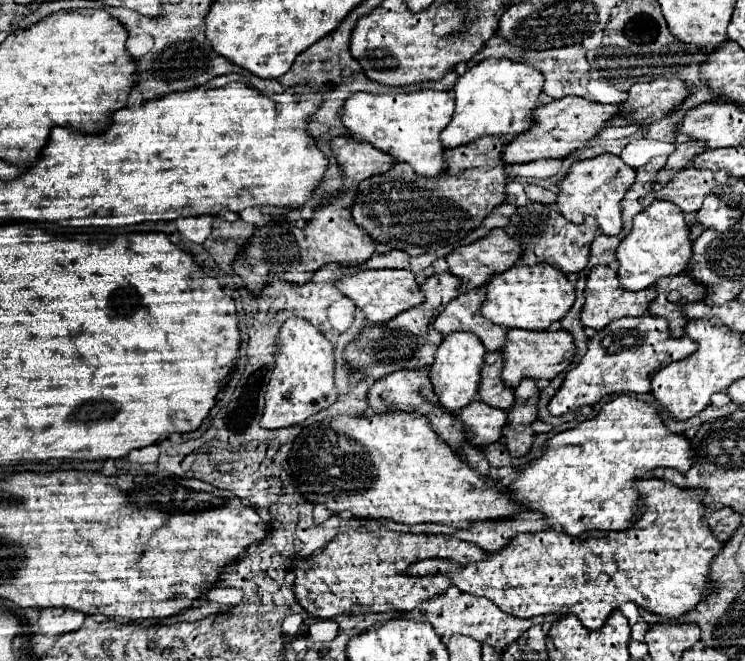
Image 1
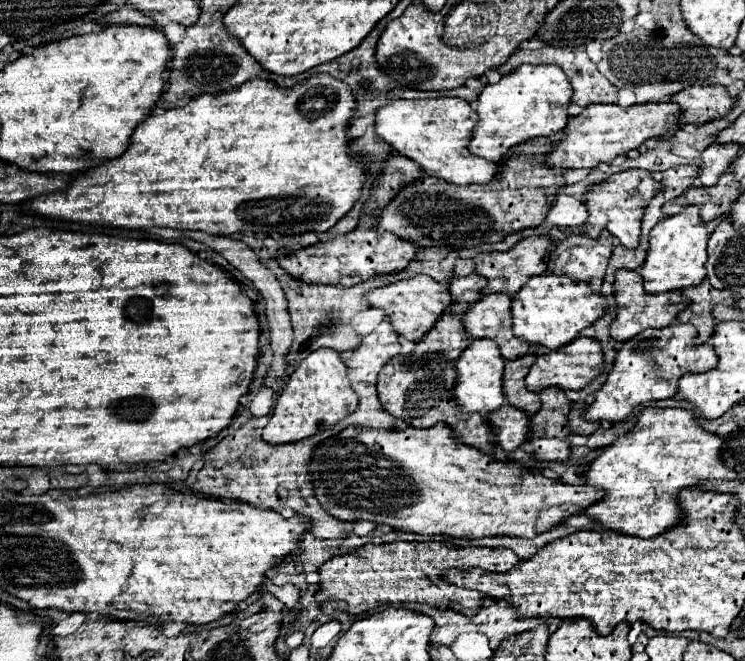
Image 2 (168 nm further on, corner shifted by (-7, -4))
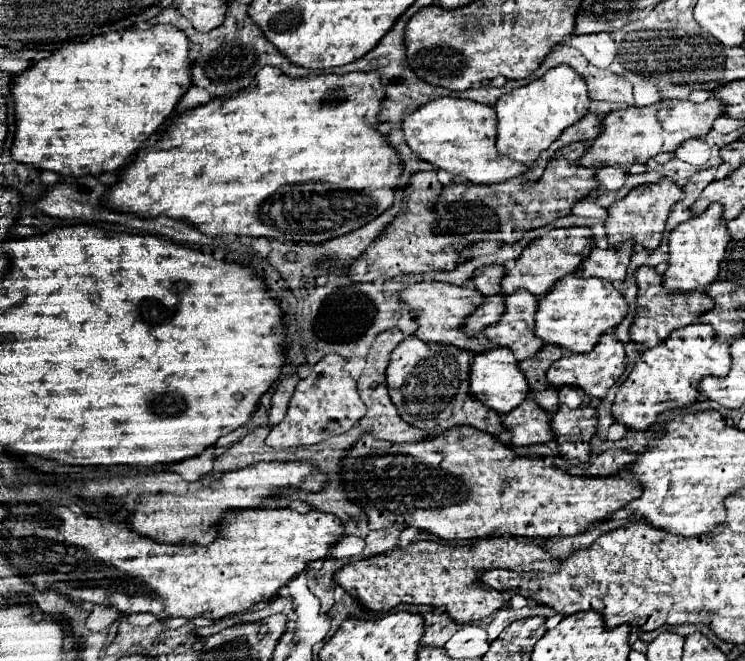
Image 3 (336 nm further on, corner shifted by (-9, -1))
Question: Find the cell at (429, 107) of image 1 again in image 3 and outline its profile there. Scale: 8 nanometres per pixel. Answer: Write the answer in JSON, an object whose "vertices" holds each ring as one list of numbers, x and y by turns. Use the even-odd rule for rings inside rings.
{"vertices":[[443,97,417,107,403,117,401,131,405,143,417,157,431,163,435,169,461,175,469,183,503,183,527,171,523,163,511,161,495,151,497,115,489,105,471,99]]}

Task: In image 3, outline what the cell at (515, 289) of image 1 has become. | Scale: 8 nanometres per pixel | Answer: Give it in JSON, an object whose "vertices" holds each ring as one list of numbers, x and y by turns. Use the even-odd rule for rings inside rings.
{"vertices":[[571,273,555,281,551,291,539,297,535,313,535,335,549,345,563,347,563,351,587,353,599,341,599,335,619,325,625,315,627,315,627,303,611,281,595,277,585,279]]}

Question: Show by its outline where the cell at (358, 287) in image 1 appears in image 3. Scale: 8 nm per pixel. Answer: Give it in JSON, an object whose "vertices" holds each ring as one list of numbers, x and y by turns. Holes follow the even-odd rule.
{"vertices":[[421,281,421,283,413,283,413,285,405,285,405,289,399,291,401,303,405,305,405,309,409,313,413,313,413,317,419,321,419,329,413,333,415,337,419,337,421,341,429,341,429,343,447,343,447,345,455,345,459,349,469,349,469,351,485,351,485,347,479,343,477,337,467,337,459,331,459,327,463,325,463,319,467,315,471,315,477,305,481,305,483,295,473,289,473,287,459,287,459,285,451,285,451,283,441,283,441,281]]}

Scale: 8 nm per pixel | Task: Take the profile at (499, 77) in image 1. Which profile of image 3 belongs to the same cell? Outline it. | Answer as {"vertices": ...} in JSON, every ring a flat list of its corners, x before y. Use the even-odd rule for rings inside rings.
{"vertices":[[567,65,549,69,543,77,513,89,497,99,493,105,497,113,497,139,495,147,499,155,515,159,527,167,535,163,541,151,545,151,571,123,577,123,589,107,587,85,579,73]]}

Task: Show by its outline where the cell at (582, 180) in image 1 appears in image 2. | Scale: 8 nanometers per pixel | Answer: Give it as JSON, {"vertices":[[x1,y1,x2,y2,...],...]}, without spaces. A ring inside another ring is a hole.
{"vertices":[[627,170,613,174,607,182,595,184,591,192,587,192,587,210,589,218,583,226,589,238,599,238,603,230,609,230,619,242,627,248,637,248,641,240,641,220,643,210,649,206,651,198,655,198,663,190,663,184,653,180,651,172,647,170]]}

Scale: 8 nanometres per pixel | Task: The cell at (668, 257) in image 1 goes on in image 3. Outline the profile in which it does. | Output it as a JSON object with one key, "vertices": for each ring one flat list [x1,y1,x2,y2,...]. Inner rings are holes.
{"vertices":[[711,203,705,213,695,215,683,223,679,223,669,233,669,259,667,269,663,271,663,287,671,293,681,291,705,291,719,273,719,263,725,255,725,247,729,243,729,233,725,221,721,219,721,205]]}

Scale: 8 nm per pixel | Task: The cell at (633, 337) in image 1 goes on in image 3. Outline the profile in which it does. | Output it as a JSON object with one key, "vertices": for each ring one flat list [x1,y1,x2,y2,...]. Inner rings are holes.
{"vertices":[[691,323,689,327,675,329,663,343,641,353,633,371,617,389,617,397,611,405,611,415,615,421,627,425,629,429,643,431,657,421,657,415,661,411,693,403,699,393,697,383,703,377,723,377,729,373,729,367,729,345,715,341,715,331,711,329,711,325]]}

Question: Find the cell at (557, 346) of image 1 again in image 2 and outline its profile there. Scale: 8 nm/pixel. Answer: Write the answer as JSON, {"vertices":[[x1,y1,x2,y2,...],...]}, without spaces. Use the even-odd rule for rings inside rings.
{"vertices":[[579,336,575,338,575,342,571,342,569,346,563,346,561,350,549,350,545,346,539,346,537,360,531,366,525,382,527,382,527,388,533,392,541,392,551,386,559,386,563,390,583,390,601,374,603,366,605,366,605,358,603,358,601,344,595,338]]}

